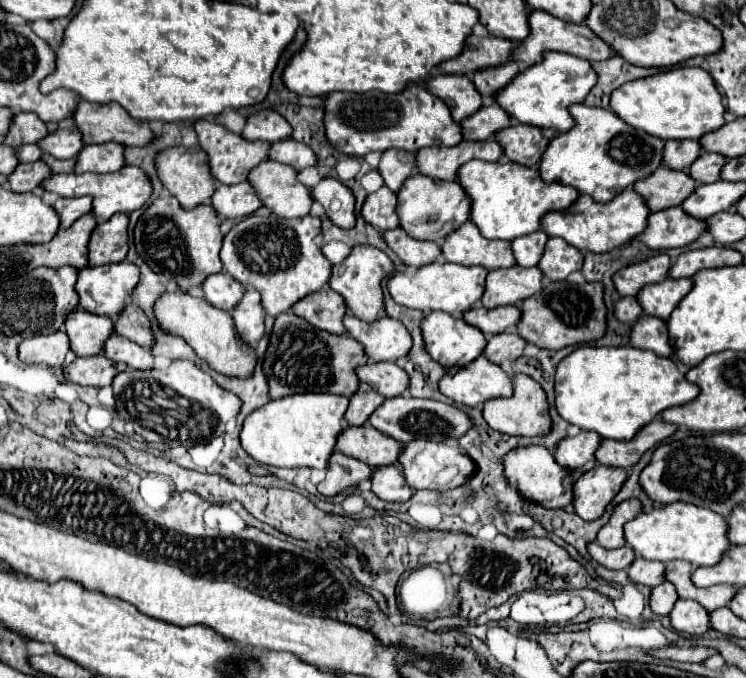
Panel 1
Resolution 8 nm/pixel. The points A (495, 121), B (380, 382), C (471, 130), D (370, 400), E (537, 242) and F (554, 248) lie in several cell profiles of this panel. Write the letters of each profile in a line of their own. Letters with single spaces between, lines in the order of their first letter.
A C
B
D
E
F

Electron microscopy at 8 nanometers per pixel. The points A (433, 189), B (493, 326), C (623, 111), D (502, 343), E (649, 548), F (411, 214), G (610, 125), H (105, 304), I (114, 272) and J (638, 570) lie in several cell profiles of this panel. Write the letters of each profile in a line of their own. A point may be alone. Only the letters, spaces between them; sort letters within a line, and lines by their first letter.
A F
B
C
D
E
G
H I
J

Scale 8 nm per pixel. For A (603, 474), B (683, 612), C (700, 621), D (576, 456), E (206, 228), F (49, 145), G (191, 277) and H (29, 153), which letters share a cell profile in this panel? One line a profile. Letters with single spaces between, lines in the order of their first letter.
A
B C
D
E G
F
H

